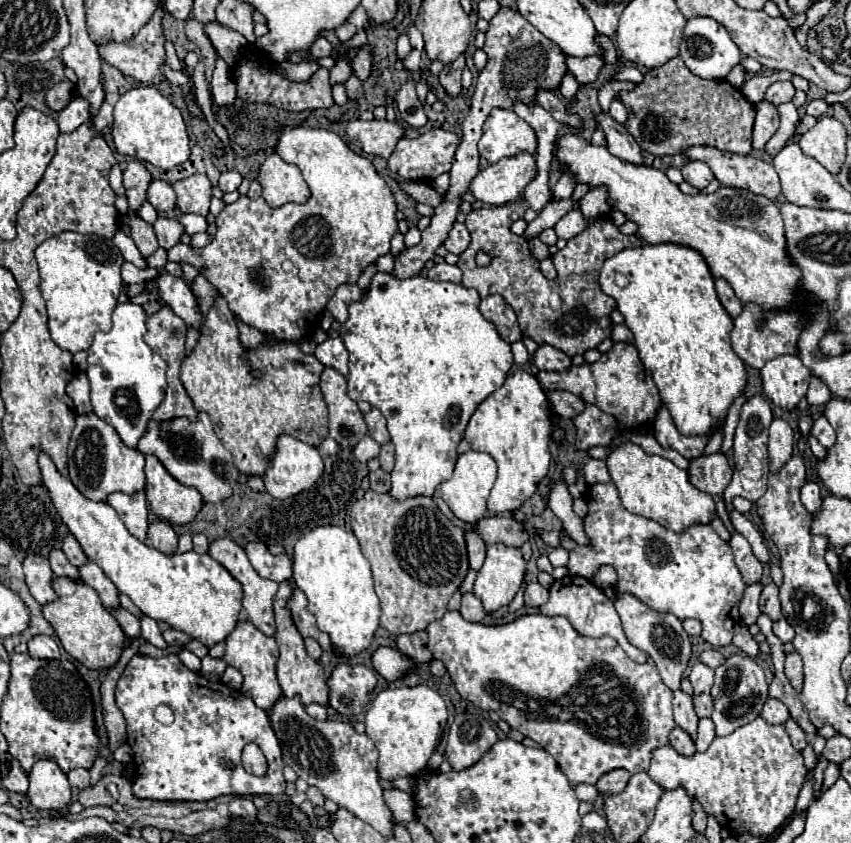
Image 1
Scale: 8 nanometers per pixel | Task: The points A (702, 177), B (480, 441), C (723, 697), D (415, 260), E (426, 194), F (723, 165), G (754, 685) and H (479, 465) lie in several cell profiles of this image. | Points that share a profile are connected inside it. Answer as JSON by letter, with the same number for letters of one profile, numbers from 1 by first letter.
{"A":1,"B":2,"C":3,"D":4,"E":5,"F":6,"G":3,"H":7}

